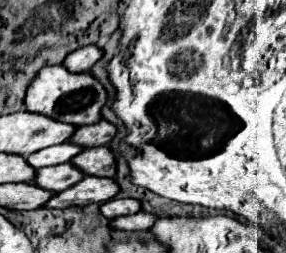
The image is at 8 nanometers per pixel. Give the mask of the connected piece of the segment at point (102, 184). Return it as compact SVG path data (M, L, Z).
M87 176L83 182L59 192L45 206L47 208L67 208L67 206L87 206L91 202L107 202L119 194L119 184L113 178Z

